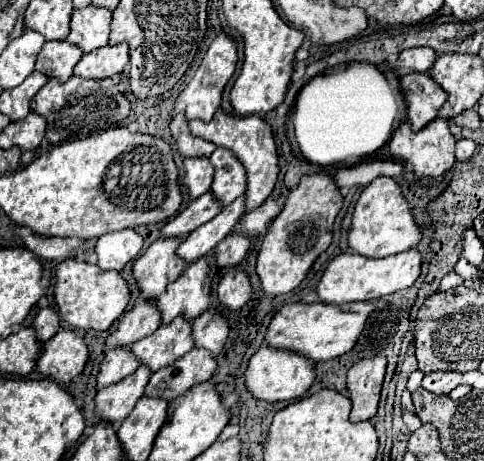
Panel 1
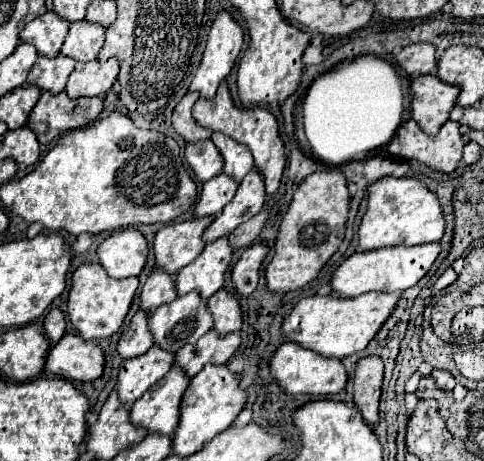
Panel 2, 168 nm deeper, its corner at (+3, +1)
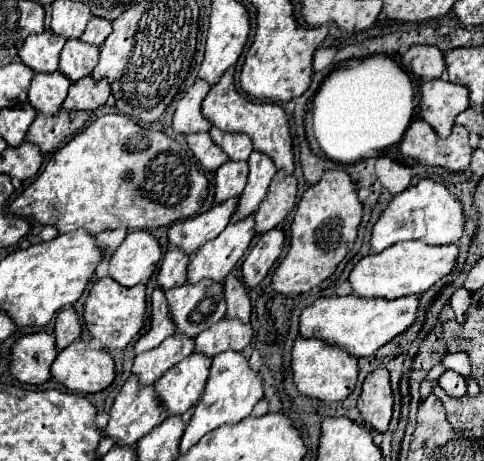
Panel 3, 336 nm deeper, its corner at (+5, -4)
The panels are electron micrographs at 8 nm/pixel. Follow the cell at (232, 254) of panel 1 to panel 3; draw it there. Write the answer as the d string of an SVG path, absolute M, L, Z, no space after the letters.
M275 174L269 186L269 194L259 206L259 210L253 214L255 216L255 234L261 236L267 230L275 228L295 206L295 196L297 196L297 180L295 176L285 176L285 174Z

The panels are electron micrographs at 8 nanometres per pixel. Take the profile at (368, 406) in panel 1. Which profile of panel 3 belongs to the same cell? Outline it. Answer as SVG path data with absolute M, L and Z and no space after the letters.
M377 368L367 374L361 396L357 400L357 408L365 422L371 424L371 428L377 432L387 430L393 410L393 394L389 386L389 372L385 368Z

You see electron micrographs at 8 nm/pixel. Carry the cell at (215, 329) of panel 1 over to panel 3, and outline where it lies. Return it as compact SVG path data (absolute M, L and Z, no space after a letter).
M233 272L229 274L229 278L225 278L225 302L227 302L225 318L237 318L241 322L249 322L251 302L241 280Z

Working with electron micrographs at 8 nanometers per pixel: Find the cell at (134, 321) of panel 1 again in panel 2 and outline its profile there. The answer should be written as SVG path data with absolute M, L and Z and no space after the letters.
M157 267L147 277L147 281L141 289L141 309L147 309L147 311L153 313L159 305L173 301L175 297L177 297L177 293L175 293L173 275L167 275L167 271Z

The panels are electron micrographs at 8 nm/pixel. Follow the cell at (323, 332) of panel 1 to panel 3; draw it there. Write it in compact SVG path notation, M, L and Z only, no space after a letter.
M329 296L317 298L315 304L307 306L299 316L299 336L319 338L329 346L337 346L347 354L361 358L377 352L393 336L407 330L417 312L419 296L405 296L395 300L385 298L361 298L361 296Z

